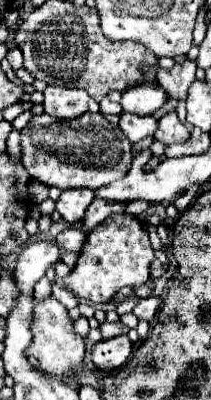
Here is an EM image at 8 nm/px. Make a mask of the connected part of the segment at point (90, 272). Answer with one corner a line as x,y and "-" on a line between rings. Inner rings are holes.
112,213
88,233
76,267
68,277
64,277
64,287
72,291
78,299
108,303
122,287
146,283
150,279
152,261
154,249
150,247
148,233
142,229
142,221
134,215

